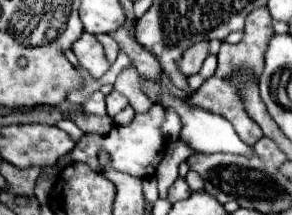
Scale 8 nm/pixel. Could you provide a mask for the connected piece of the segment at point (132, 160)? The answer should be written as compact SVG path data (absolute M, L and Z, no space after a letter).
M154 104L148 113L136 114L136 117L129 125L114 125L112 131L106 137L100 135L84 135L80 139L80 143L72 149L70 157L74 161L84 161L88 163L94 171L98 169L98 149L106 149L112 157L112 167L122 171L122 173L130 173L136 177L152 177L156 173L156 167L160 165L160 161L164 159L164 151L166 151L166 137L162 135L162 123L164 123L164 108L160 104Z

